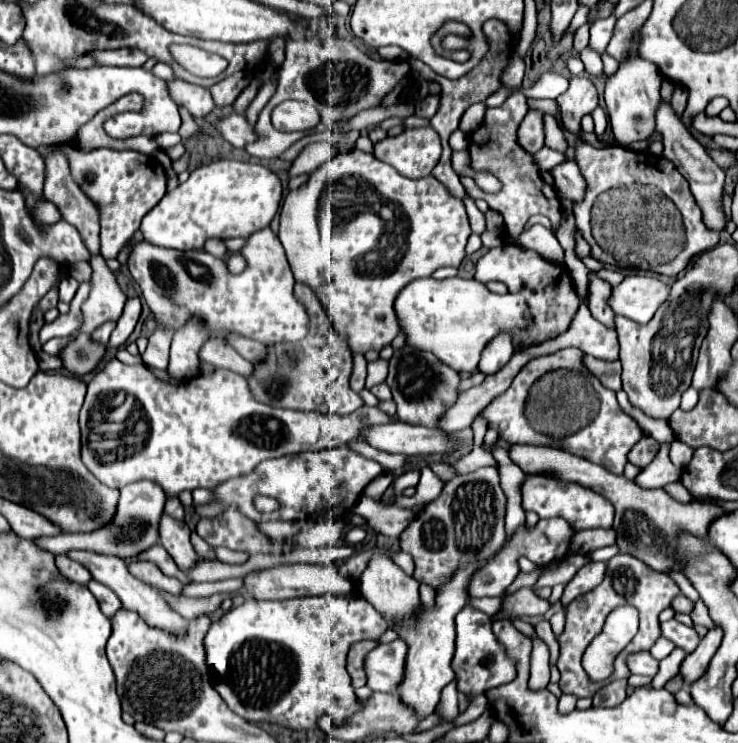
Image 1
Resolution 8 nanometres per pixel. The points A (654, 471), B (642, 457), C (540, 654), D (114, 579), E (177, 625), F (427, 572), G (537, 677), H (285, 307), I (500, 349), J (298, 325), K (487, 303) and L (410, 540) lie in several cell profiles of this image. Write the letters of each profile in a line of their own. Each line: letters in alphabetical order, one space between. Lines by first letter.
A
B
C G
D E
F L
H J
I
K

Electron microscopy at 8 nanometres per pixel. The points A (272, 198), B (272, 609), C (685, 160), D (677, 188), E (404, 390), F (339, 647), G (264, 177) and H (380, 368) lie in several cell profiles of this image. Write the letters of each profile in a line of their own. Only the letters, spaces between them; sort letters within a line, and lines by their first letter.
A G
B F
C
D
E
H

